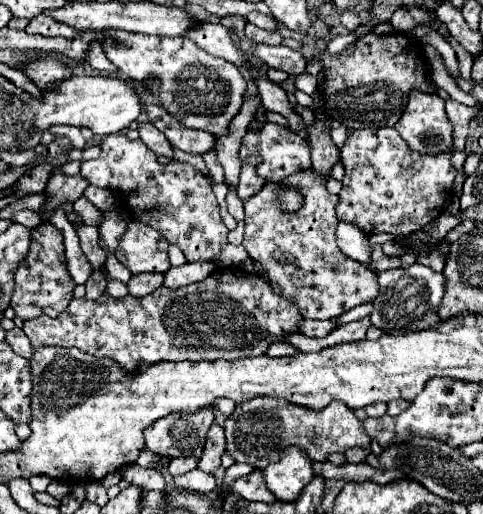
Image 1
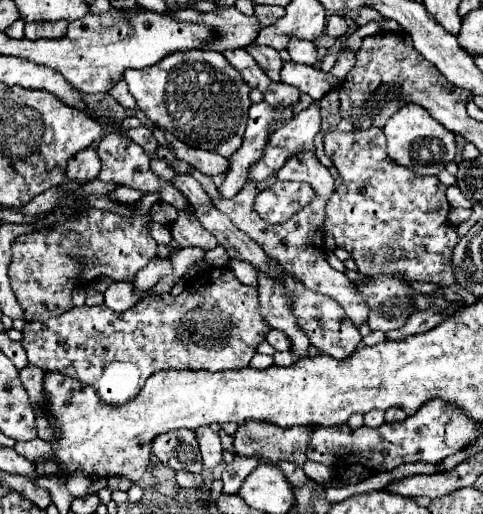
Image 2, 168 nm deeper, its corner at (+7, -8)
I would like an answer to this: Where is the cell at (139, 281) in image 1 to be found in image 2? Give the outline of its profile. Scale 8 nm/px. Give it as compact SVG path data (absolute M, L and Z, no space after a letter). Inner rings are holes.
M154 258L152 264L148 264L146 268L142 268L142 270L134 276L134 280L132 280L134 292L140 292L140 294L150 292L150 290L158 284L158 280L160 280L162 276L170 274L170 272L172 272L172 264L170 264L168 258L166 258L166 260Z

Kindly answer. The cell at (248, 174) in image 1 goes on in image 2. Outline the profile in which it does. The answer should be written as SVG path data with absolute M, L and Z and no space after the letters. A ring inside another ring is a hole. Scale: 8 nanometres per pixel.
M314 102L306 110L296 114L290 120L290 124L286 124L282 130L276 130L268 138L260 164L254 164L252 170L248 170L248 180L264 182L288 160L290 154L314 148L314 136L318 134L318 130L320 130L320 112Z

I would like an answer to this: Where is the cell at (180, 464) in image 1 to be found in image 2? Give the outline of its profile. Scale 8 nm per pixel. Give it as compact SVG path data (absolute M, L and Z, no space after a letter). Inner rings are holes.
M176 472L176 482L184 488L202 488L202 474L190 474L190 472Z

